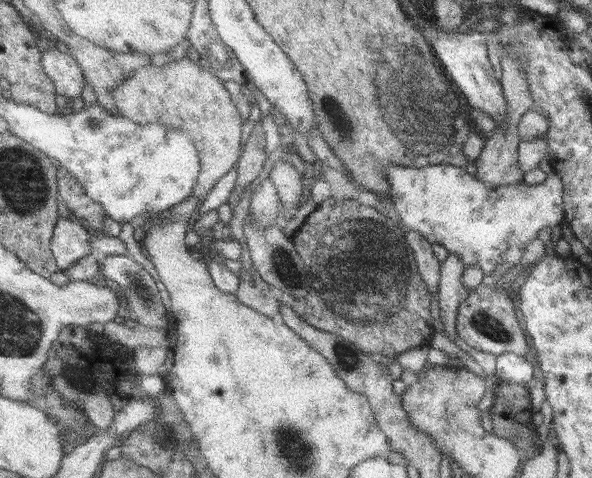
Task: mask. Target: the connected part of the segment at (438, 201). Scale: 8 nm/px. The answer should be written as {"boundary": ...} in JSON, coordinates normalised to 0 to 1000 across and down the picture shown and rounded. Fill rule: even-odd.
{"boundary":[[[755,339],[708,354],[657,345],[654,377],[660,385],[660,397],[652,421],[664,429],[662,444],[679,473],[711,487],[728,510],[748,513],[758,531],[769,529],[772,538],[779,538],[785,561],[809,554],[819,582],[829,579],[840,567],[860,513],[887,521],[900,500],[907,500],[914,479],[943,471],[953,456],[951,383],[936,356],[910,385],[873,381],[855,389],[841,387],[834,395],[809,377],[802,364],[792,364],[782,351]]]}

